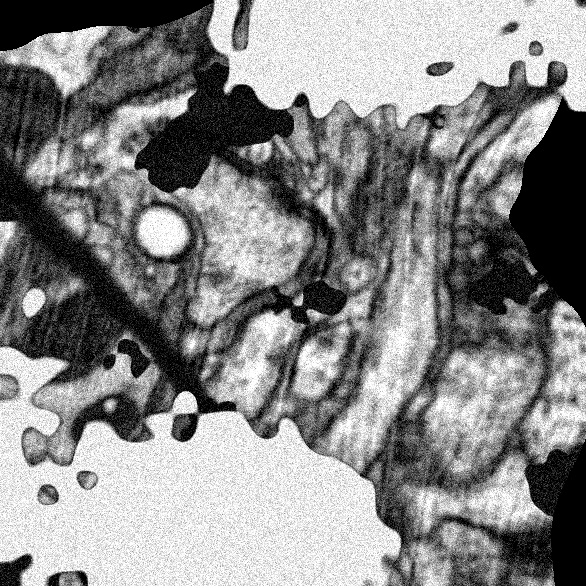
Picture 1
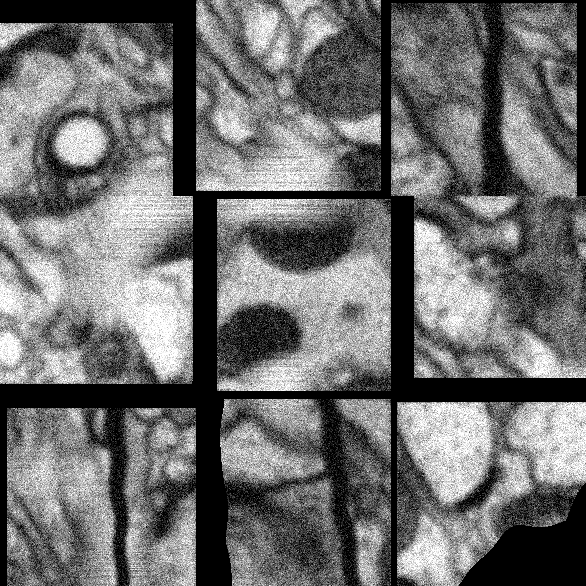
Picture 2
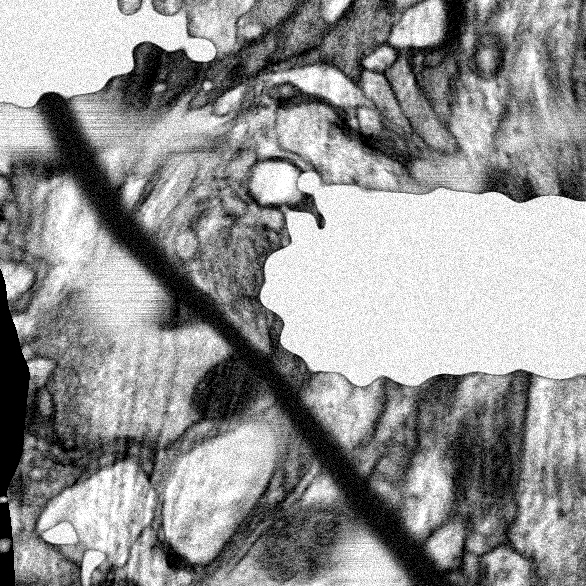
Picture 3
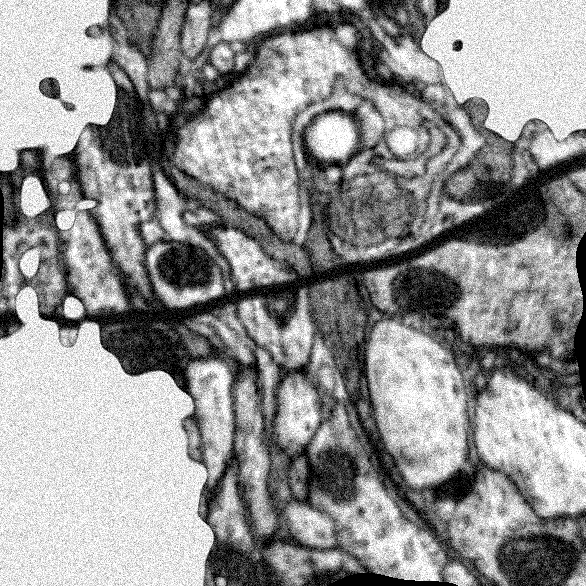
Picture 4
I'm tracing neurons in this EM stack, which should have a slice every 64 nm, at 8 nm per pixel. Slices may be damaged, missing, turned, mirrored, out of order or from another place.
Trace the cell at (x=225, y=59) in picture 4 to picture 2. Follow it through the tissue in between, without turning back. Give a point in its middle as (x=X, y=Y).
(x=177, y=469)

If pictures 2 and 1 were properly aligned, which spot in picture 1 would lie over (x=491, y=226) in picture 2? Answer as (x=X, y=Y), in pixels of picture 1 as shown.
(x=207, y=332)

